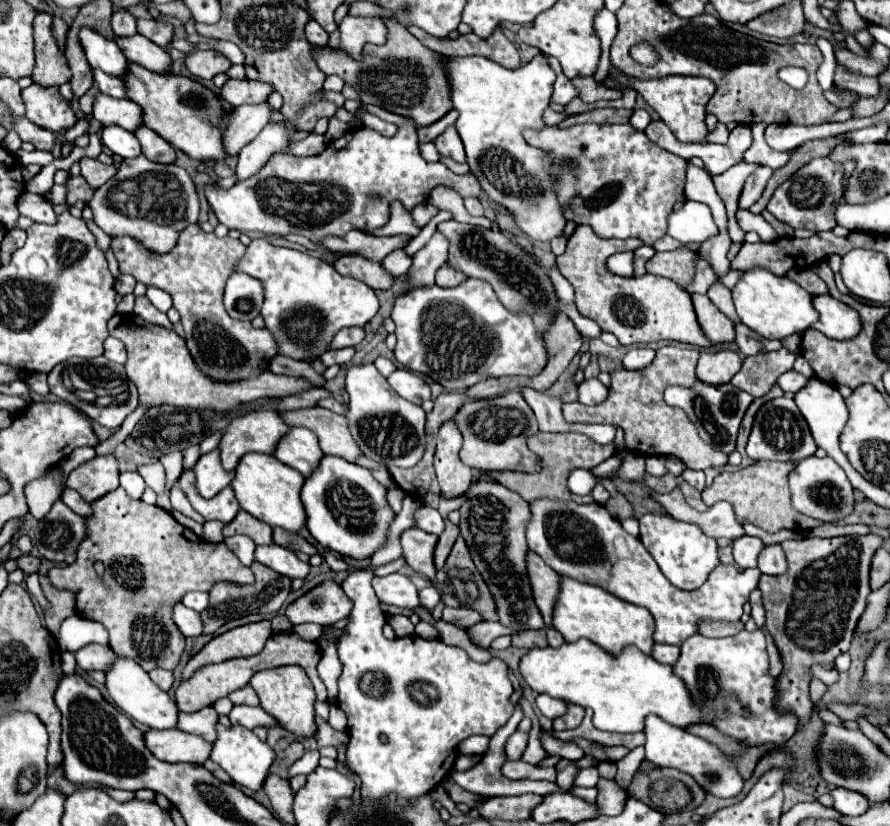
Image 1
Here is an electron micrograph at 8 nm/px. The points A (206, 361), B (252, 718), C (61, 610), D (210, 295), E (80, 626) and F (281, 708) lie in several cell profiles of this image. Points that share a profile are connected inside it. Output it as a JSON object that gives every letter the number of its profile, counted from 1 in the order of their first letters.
{"A":1,"B":2,"C":3,"D":1,"E":4,"F":5}

